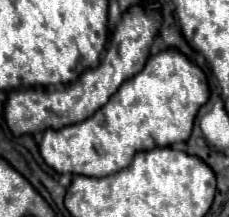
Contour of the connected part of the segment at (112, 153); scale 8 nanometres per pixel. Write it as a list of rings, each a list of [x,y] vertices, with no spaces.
[[[166,48],[150,56],[146,68],[126,80],[96,114],[60,130],[46,130],[40,142],[40,154],[46,164],[60,174],[110,176],[128,166],[136,152],[186,142],[200,106],[204,106],[208,98],[210,88],[204,70],[190,62],[180,50]]]

